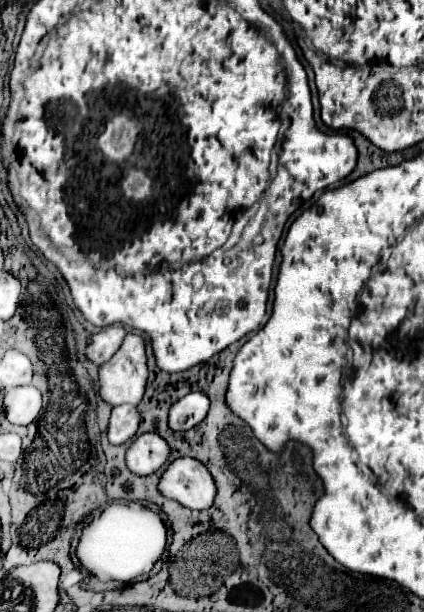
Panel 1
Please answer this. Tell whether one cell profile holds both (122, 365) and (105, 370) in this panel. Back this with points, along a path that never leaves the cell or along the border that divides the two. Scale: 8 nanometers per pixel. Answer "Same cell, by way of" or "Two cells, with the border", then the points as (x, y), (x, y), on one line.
Same cell, by way of (113, 368)

